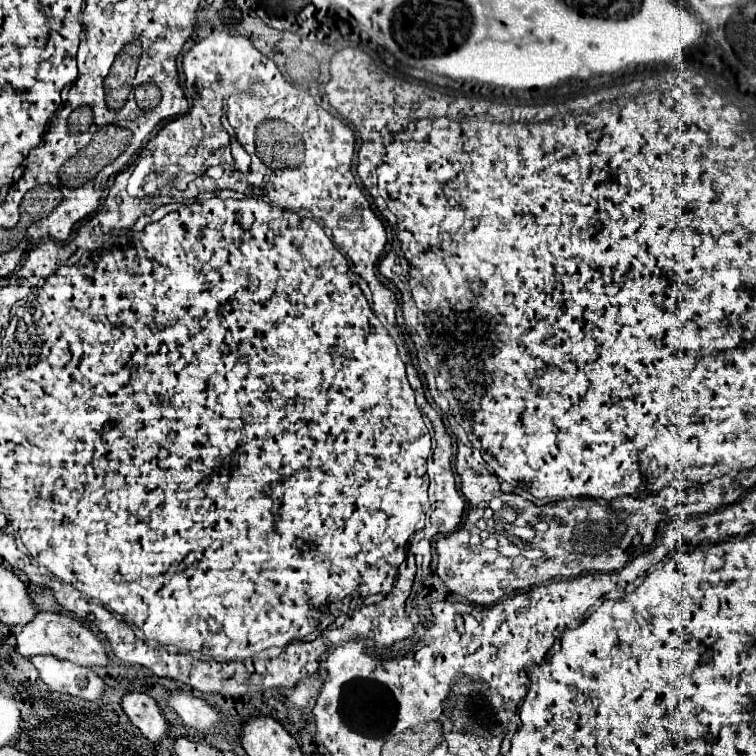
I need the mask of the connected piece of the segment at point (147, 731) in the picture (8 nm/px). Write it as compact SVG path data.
M129 692L121 698L121 706L123 712L127 714L127 718L143 732L145 738L149 738L151 742L159 742L165 734L167 734L167 720L161 714L157 702L141 692Z

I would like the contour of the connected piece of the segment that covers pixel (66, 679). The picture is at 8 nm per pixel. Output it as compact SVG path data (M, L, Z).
M51 654L29 660L37 668L41 680L55 692L65 692L83 700L99 700L103 696L105 684L91 668L57 660Z

